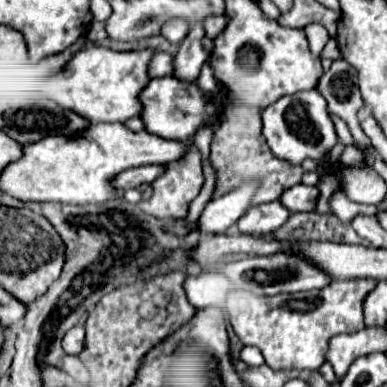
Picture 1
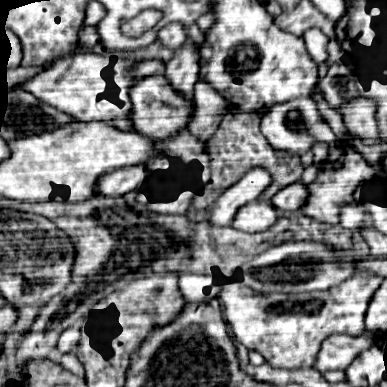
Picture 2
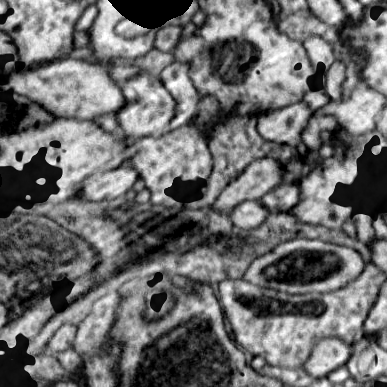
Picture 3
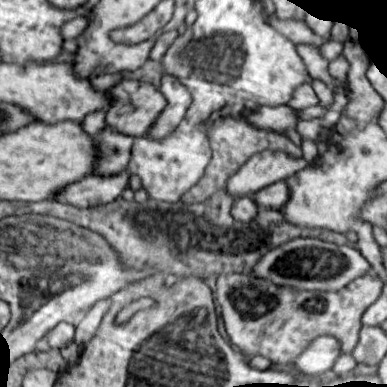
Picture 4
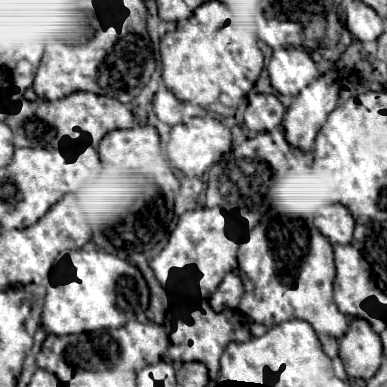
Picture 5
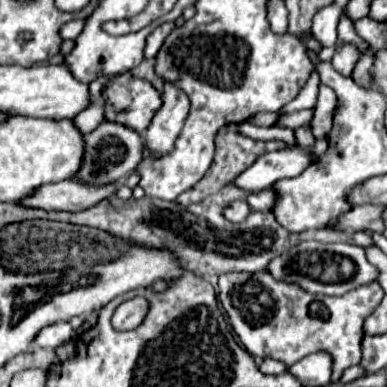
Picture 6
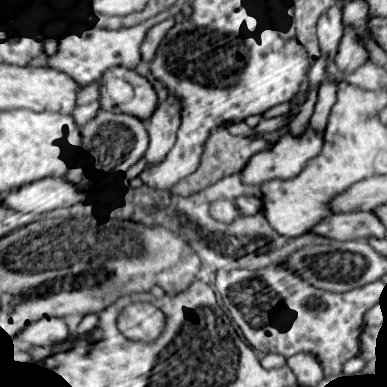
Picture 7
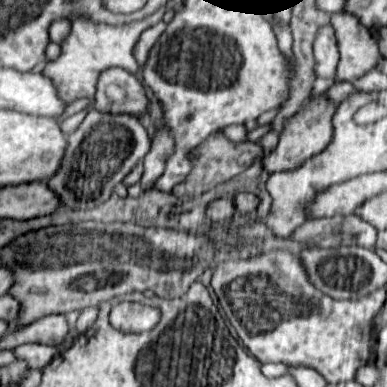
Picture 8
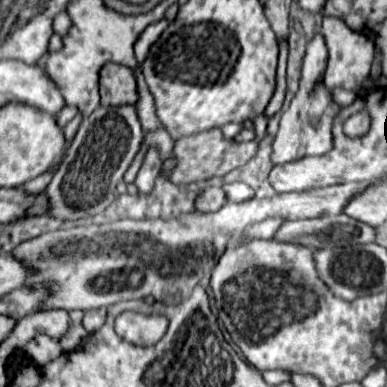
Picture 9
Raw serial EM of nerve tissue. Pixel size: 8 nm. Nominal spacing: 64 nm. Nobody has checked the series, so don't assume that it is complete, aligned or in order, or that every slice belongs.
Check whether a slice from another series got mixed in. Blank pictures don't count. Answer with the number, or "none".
5

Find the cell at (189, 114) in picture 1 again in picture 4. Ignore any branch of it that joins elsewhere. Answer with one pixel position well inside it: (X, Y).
(135, 116)

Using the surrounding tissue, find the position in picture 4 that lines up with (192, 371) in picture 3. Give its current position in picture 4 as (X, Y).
(182, 373)

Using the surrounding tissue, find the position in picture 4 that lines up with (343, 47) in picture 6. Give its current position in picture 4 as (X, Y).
(339, 50)

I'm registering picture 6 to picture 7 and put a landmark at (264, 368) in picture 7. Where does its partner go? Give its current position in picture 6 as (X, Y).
(263, 375)

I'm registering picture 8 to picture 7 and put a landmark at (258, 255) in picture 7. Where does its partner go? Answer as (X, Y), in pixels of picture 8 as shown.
(259, 252)

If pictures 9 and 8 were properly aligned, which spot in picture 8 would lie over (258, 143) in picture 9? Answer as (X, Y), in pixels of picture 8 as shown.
(258, 146)

